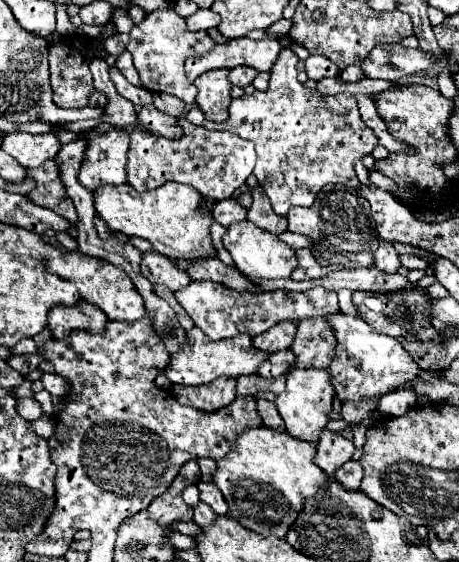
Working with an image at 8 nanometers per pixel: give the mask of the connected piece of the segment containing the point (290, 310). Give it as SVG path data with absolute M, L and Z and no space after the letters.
M191 282L189 286L185 286L185 290L177 290L175 298L191 316L195 326L201 328L211 340L233 338L243 332L253 338L283 320L317 318L339 312L337 294L325 288L313 288L305 292L275 290L275 292L257 292L257 294L237 294L237 290L229 290L227 286L221 286L217 282Z

